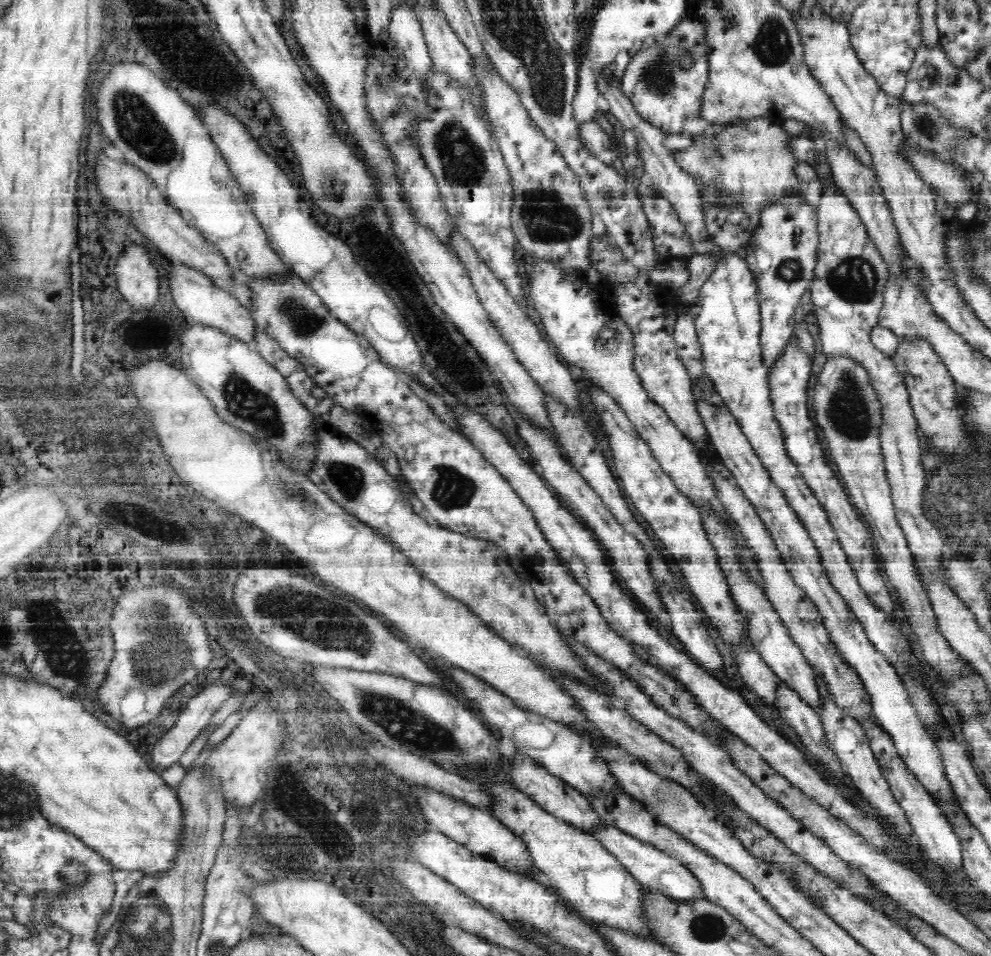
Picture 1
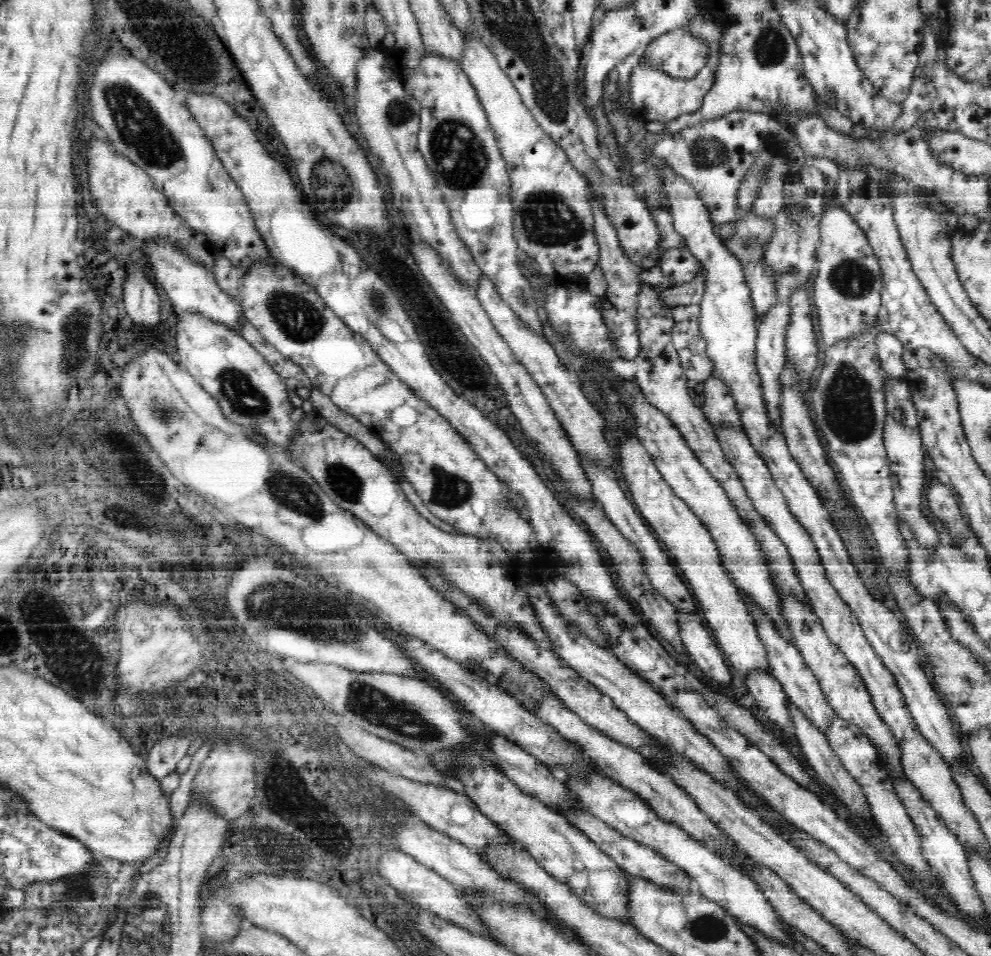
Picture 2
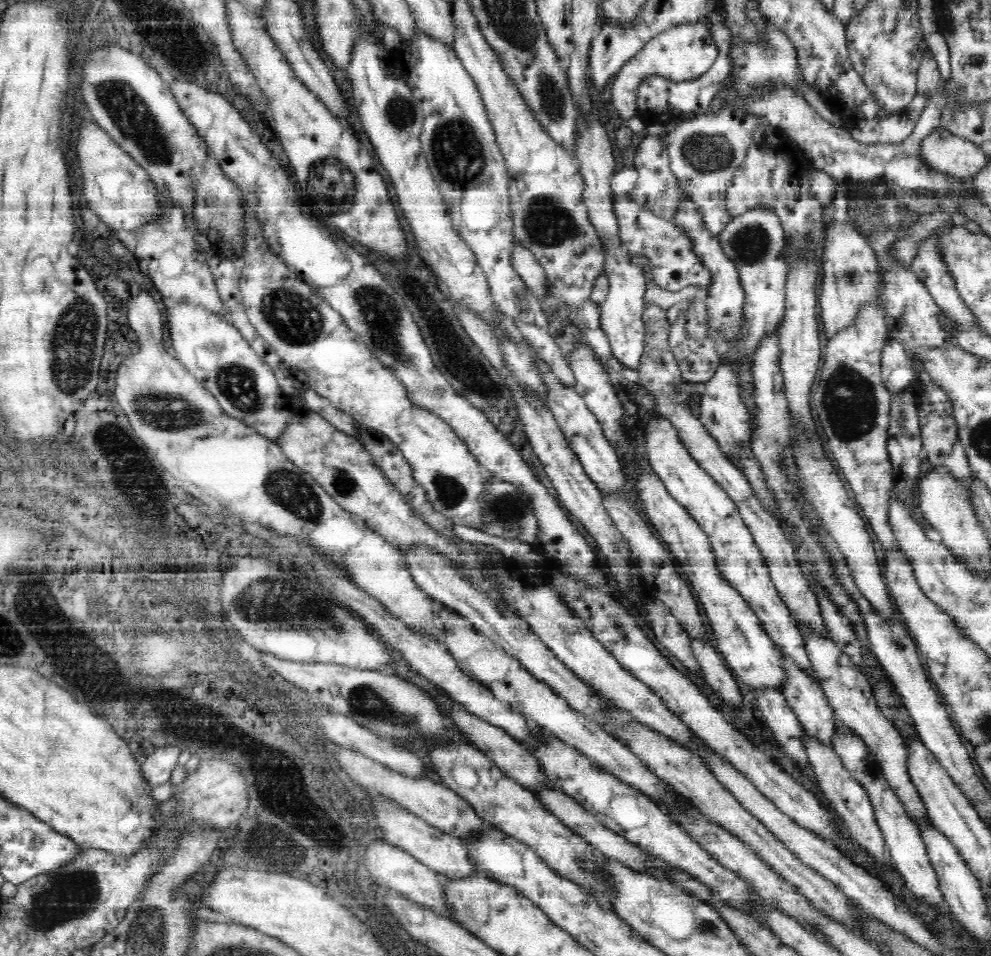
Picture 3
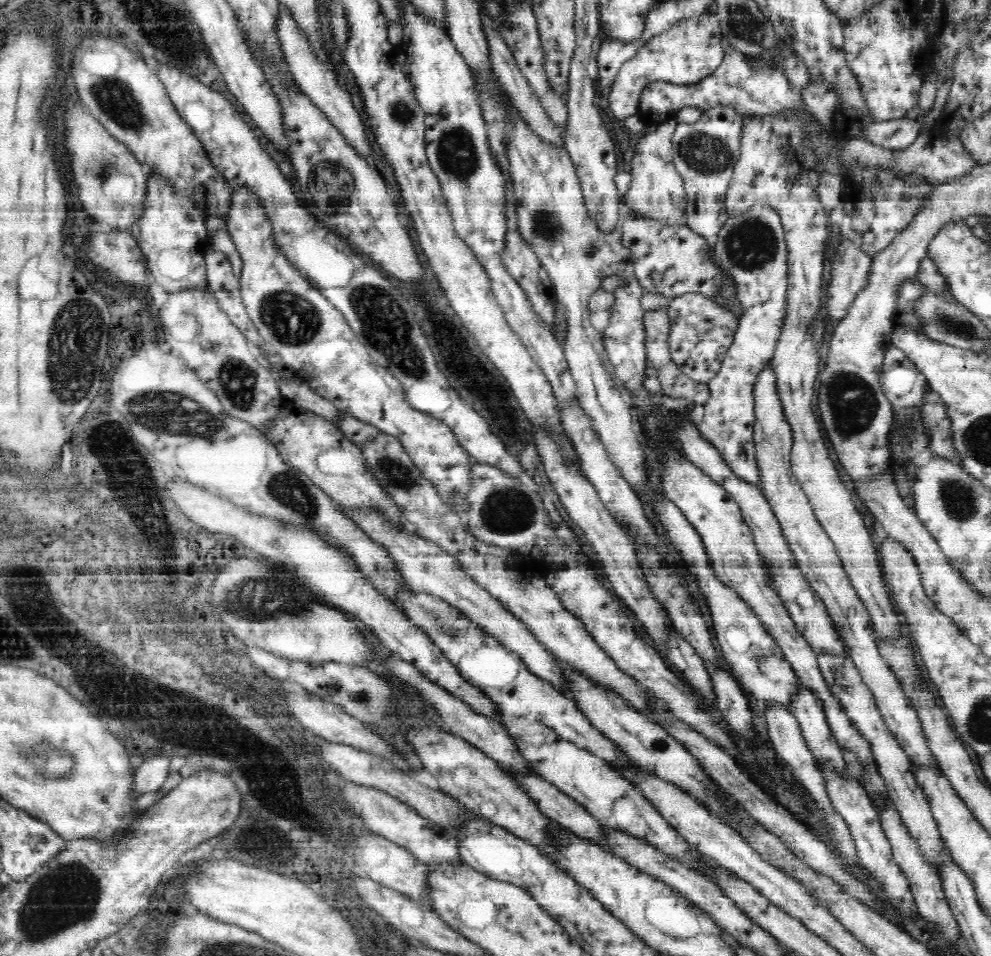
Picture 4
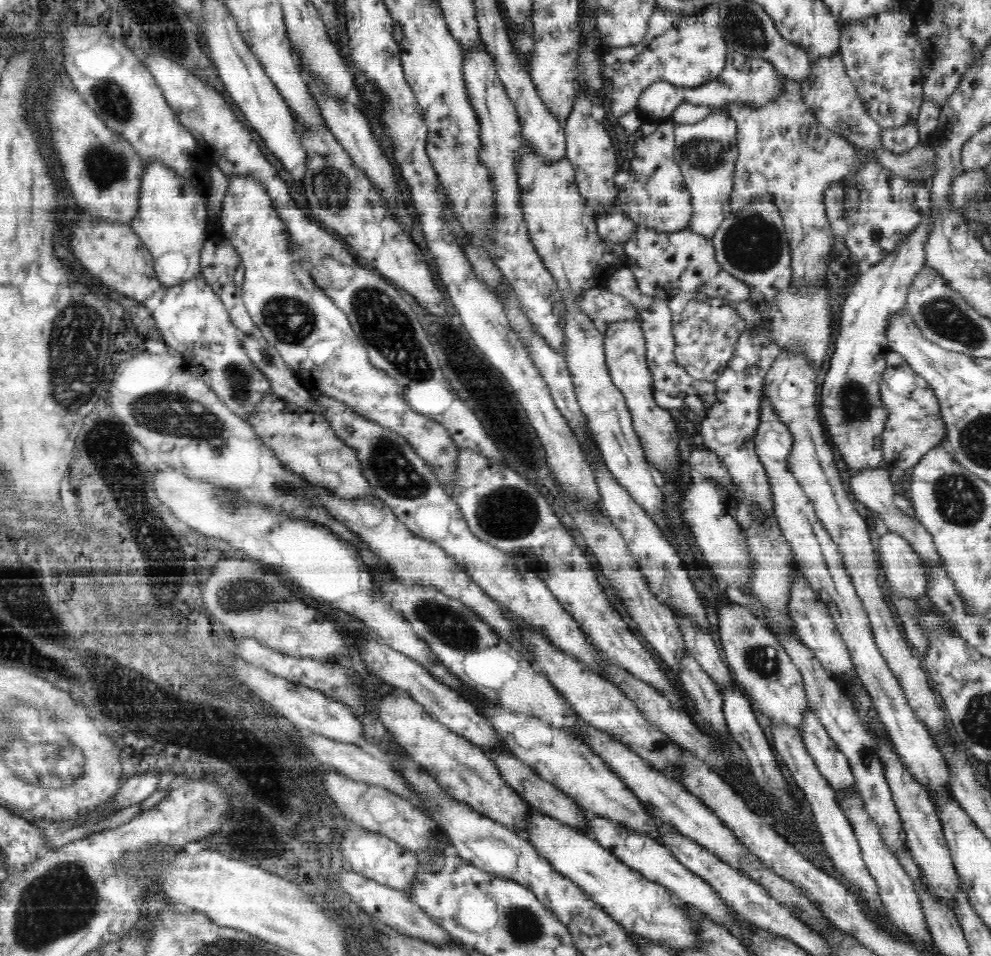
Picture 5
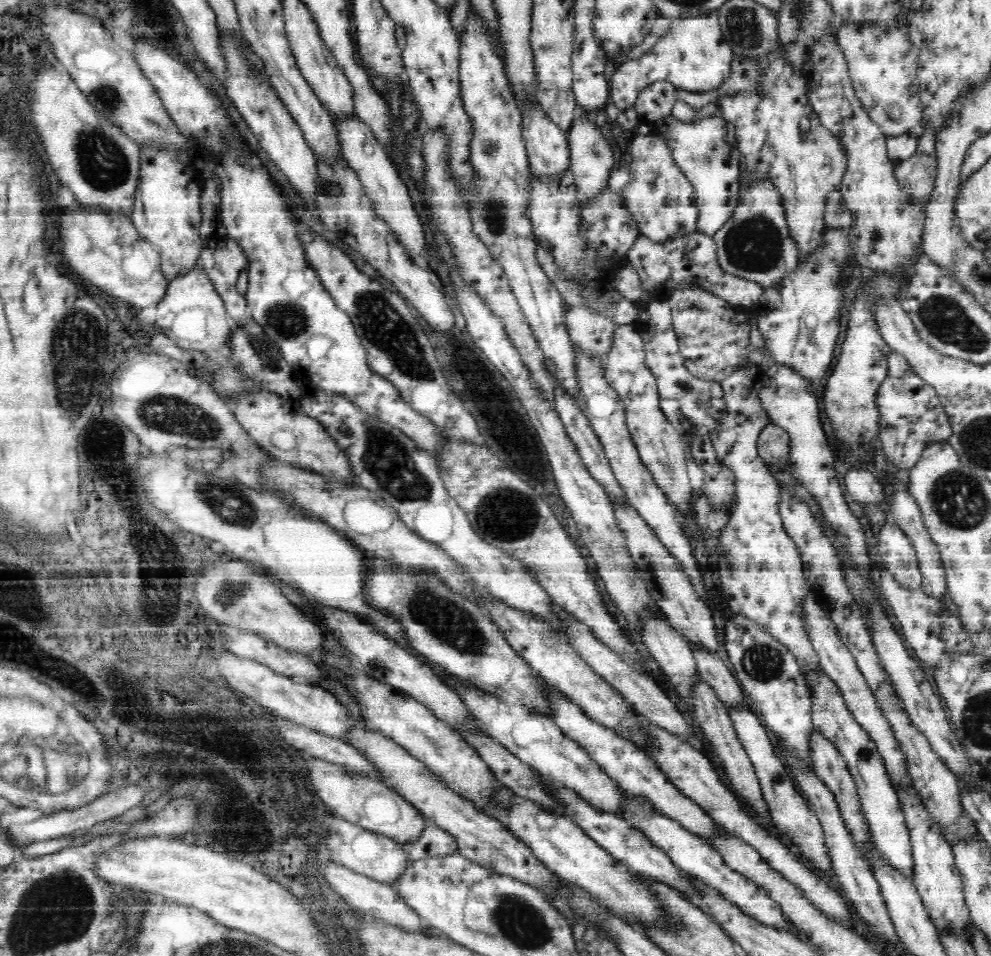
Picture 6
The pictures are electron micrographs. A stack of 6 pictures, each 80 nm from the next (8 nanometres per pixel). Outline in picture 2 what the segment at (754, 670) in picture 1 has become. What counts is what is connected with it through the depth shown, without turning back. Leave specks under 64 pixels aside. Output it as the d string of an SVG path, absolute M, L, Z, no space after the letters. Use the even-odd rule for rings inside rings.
M754 672L752 676L746 678L746 686L749 693L758 700L758 707L764 708L765 714L770 716L772 722L776 722L786 734L792 738L790 742L796 744L794 740L794 717L788 708L788 696L780 682L774 680L772 674L761 674Z

